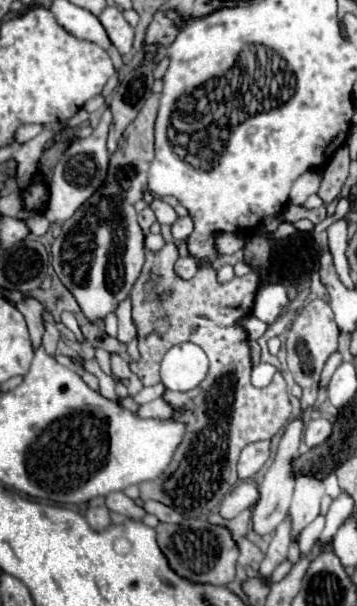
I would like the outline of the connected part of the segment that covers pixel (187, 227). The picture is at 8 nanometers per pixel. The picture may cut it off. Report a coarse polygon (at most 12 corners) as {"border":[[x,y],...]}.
{"border":[[190,216],[178,218],[172,224],[172,236],[186,240],[194,224]]}

